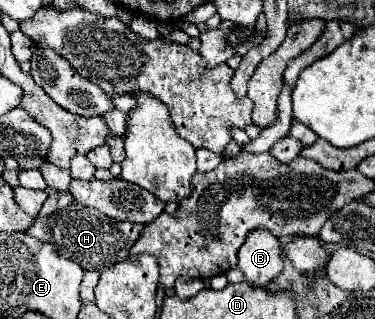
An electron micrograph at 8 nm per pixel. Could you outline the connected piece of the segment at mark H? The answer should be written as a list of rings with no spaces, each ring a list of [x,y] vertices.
[[[71,202],[67,208],[47,218],[37,216],[33,226],[27,230],[27,234],[33,238],[39,238],[41,242],[57,244],[57,250],[61,252],[61,256],[75,260],[83,270],[101,272],[103,268],[109,268],[111,264],[117,264],[129,256],[129,250],[139,238],[139,234],[143,232],[143,228],[145,228],[143,224],[117,222],[113,218],[107,218],[99,210]]]

